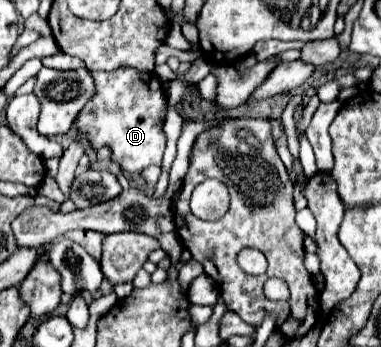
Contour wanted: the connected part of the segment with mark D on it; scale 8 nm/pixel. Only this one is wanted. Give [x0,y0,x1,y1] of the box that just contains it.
[76,67,169,173]

